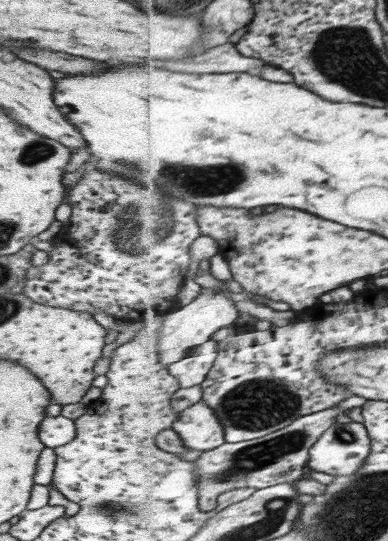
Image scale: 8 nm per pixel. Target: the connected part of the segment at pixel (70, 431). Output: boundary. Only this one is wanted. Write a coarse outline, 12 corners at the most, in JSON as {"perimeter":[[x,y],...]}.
{"perimeter":[[62,415],[46,416],[37,434],[45,448],[73,440],[75,423]]}

